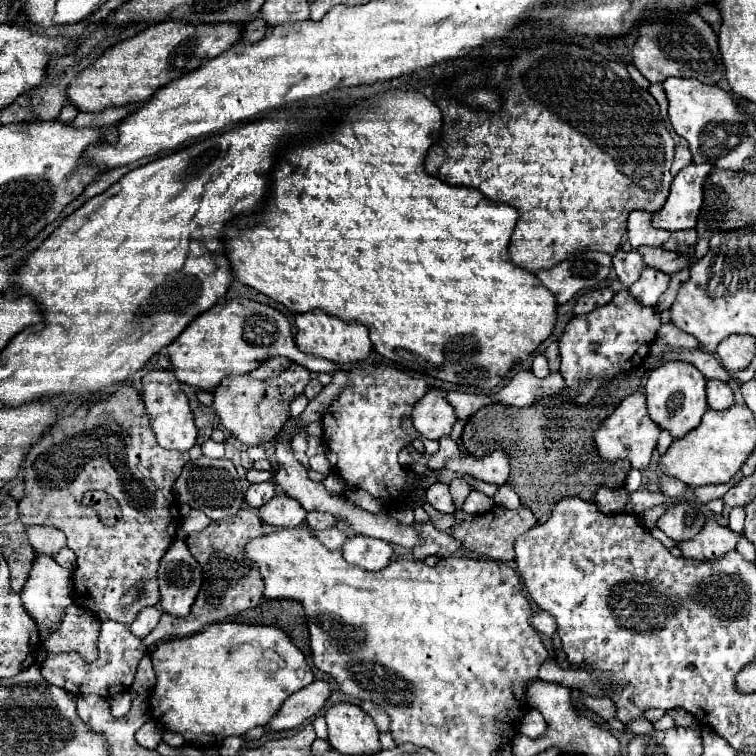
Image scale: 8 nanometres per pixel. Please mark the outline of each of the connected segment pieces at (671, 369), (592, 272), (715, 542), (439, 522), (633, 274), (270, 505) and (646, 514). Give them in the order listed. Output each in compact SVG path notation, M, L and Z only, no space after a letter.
M672 360L672 362L666 362L660 368L652 370L648 380L646 380L644 394L646 394L648 416L662 430L668 430L672 434L672 438L682 438L690 430L698 428L698 424L702 422L704 412L708 410L708 404L706 404L706 378L700 374L700 370L696 366L692 366L688 362Z
M576 252L568 260L556 264L550 270L542 270L536 276L556 296L558 304L566 304L582 290L596 288L608 280L612 272L612 256L606 252Z
M708 520L698 532L698 536L684 542L676 542L676 546L682 550L682 556L704 560L704 558L718 558L734 550L738 538L740 534L734 534L728 526L722 526L716 520Z
M428 502L424 504L424 510L426 510L426 514L428 514L430 520L432 520L432 524L434 524L438 530L444 530L444 532L450 532L450 530L452 530L452 526L454 526L454 516L442 514L442 512L434 510Z
M618 250L614 254L614 270L618 274L618 280L624 286L632 286L638 280L642 268L644 268L644 260L638 250L632 250L632 252Z
M282 494L274 496L258 510L264 524L276 526L276 528L298 528L306 520L306 510L298 504L298 500Z
M654 506L654 508L650 508L650 510L644 510L642 514L638 514L638 518L640 518L640 524L644 526L644 528L654 528L654 524L656 524L656 520L662 516L662 512L666 510L666 506Z

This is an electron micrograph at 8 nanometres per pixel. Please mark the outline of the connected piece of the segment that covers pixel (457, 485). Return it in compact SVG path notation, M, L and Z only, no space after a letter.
M458 476L458 478L454 478L454 480L450 482L450 494L452 494L452 498L454 498L456 508L462 508L466 496L470 494L470 486L466 484L466 480L464 480L462 476Z

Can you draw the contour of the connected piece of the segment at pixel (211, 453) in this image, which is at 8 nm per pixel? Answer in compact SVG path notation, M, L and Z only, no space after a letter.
M206 440L202 444L202 452L208 458L222 458L224 456L224 444L216 444L214 440Z

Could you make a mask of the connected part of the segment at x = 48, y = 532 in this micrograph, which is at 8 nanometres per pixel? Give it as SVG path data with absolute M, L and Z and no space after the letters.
M30 526L30 528L26 528L26 536L28 536L30 546L36 552L50 554L50 556L66 546L64 534L56 528L48 528L48 526Z

